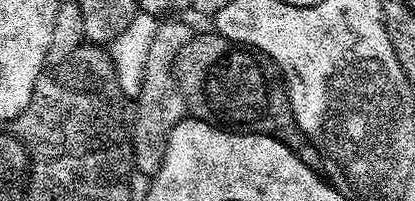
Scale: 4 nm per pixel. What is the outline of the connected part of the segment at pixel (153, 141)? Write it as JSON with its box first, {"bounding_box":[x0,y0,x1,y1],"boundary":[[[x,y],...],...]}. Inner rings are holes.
{"bounding_box":[129,19,195,178],"boundary":[[[163,19],[156,30],[156,36],[149,47],[148,62],[144,67],[144,78],[136,99],[138,117],[134,120],[134,128],[129,133],[132,149],[132,164],[140,174],[153,178],[164,162],[164,154],[168,146],[169,134],[173,127],[186,116],[186,100],[180,93],[174,78],[174,64],[178,52],[195,36],[195,29],[190,29],[182,20]]]}

